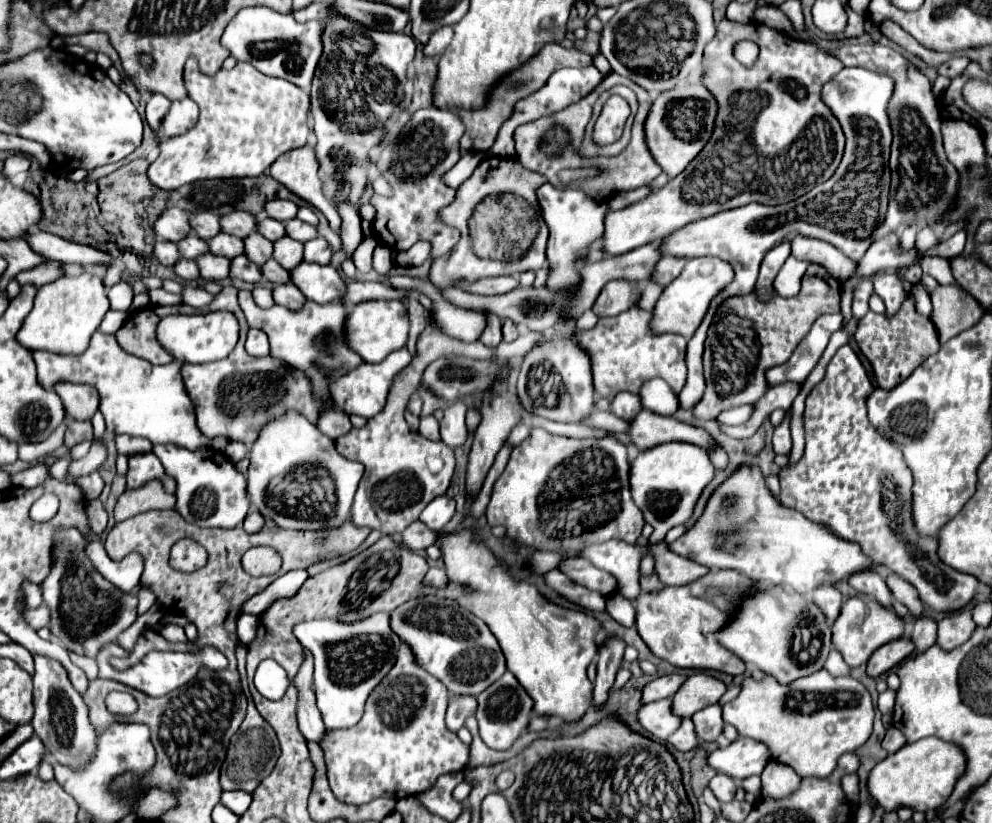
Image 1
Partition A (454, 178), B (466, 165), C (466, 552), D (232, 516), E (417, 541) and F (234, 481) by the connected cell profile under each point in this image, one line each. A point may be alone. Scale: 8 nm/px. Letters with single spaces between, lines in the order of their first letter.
A B
C
D F
E

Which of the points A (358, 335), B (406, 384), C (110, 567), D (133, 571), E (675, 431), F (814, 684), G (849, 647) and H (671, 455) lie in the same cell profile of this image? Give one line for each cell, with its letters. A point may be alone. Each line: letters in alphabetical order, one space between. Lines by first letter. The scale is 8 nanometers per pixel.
A
B
C D
E
F
G
H

